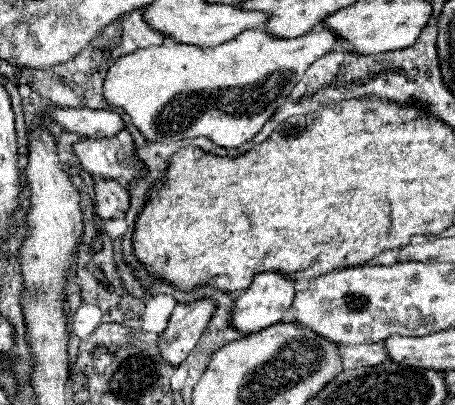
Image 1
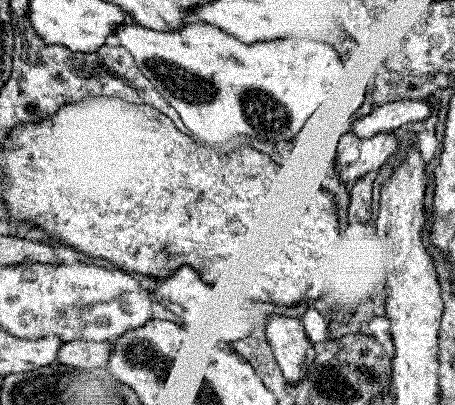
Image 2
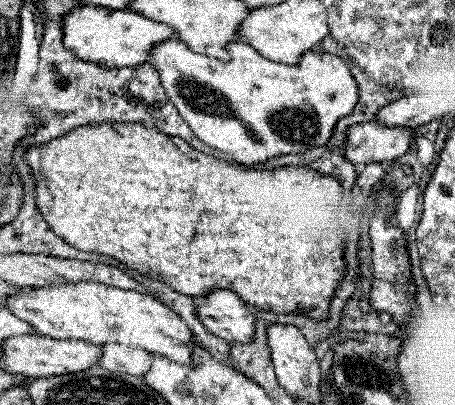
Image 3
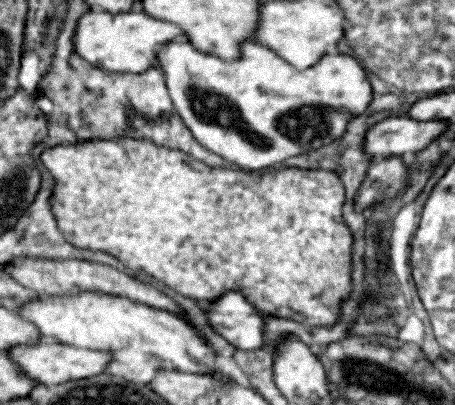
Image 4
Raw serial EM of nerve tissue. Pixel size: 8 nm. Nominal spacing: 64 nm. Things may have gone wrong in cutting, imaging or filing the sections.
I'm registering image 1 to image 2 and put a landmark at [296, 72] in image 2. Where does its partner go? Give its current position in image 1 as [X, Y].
[151, 80]

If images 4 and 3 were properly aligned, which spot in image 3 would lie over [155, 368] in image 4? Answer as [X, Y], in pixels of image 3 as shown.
[157, 364]

